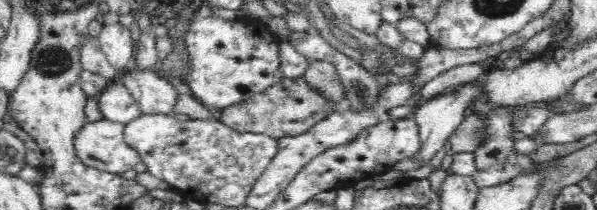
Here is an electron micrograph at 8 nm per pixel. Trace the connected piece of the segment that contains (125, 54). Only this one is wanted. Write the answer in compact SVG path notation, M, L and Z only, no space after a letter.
M120 22L103 25L98 39L107 61L119 73L132 65L136 44L132 42L132 33L128 27Z

